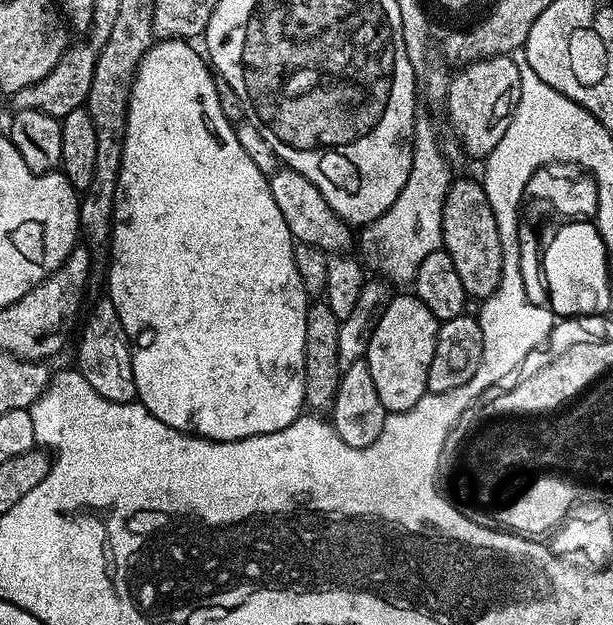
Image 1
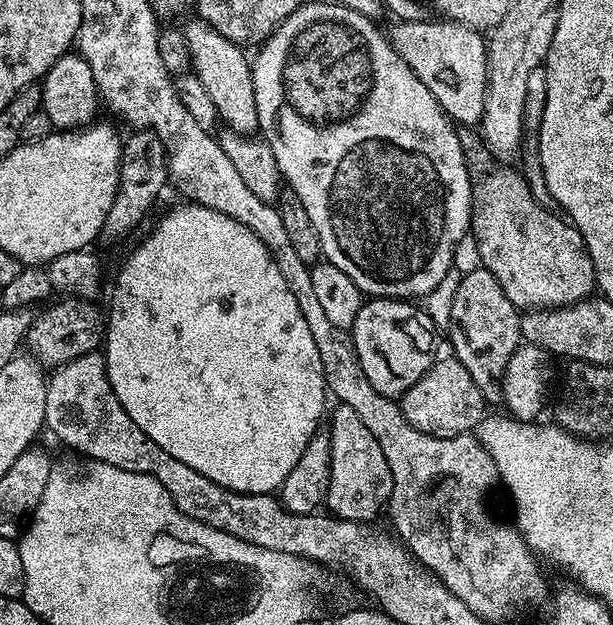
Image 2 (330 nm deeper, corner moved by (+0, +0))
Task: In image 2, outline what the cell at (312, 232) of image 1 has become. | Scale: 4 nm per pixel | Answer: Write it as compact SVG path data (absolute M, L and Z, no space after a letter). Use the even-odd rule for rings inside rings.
M192 18L182 31L192 51L191 71L210 93L214 110L220 115L219 123L225 129L243 136L256 136L258 122L258 102L254 102L254 78L249 57L244 57L245 49L218 34L205 20Z

